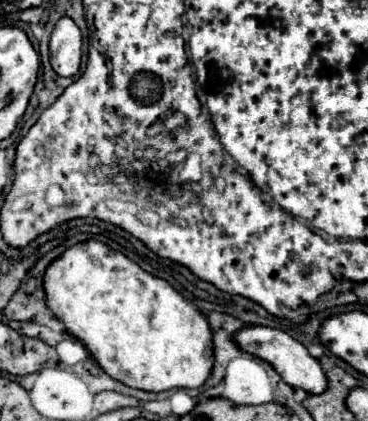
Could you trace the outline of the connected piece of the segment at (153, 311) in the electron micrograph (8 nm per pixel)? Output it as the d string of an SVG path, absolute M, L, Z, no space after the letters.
M89 240L59 256L45 272L45 294L49 296L49 310L67 326L67 332L87 346L109 376L131 388L147 392L201 388L211 376L215 362L213 334L205 314L185 300L167 280L145 272L133 260L103 242Z

